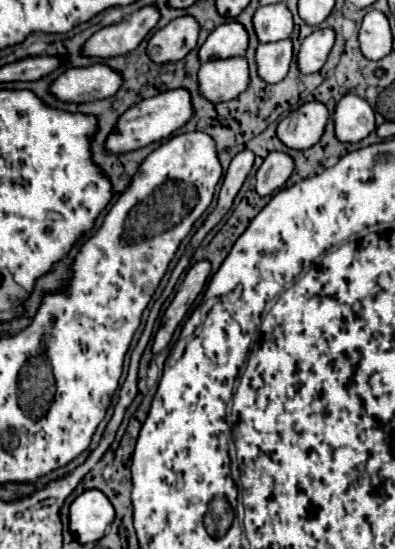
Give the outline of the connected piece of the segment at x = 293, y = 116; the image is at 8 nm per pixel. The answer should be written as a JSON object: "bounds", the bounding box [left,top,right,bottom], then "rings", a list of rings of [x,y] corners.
{"bounds":[278,101,330,149],"rings":[[[310,101],[292,111],[278,123],[278,139],[292,149],[310,149],[316,145],[324,133],[330,113],[324,103]]]}

